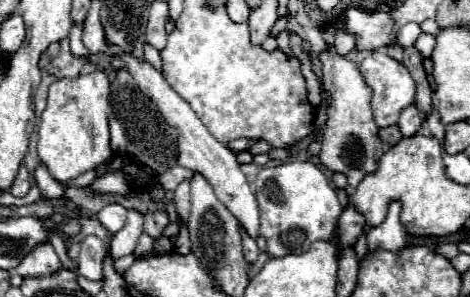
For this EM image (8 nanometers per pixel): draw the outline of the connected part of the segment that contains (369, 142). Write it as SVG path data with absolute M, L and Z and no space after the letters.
M335 45L327 47L319 53L321 61L321 85L327 99L327 123L323 129L323 147L319 153L321 163L333 171L343 173L351 189L359 185L359 181L377 169L379 157L385 153L385 145L379 139L379 127L371 115L371 87L365 83L359 65L349 61L347 57L339 57Z

